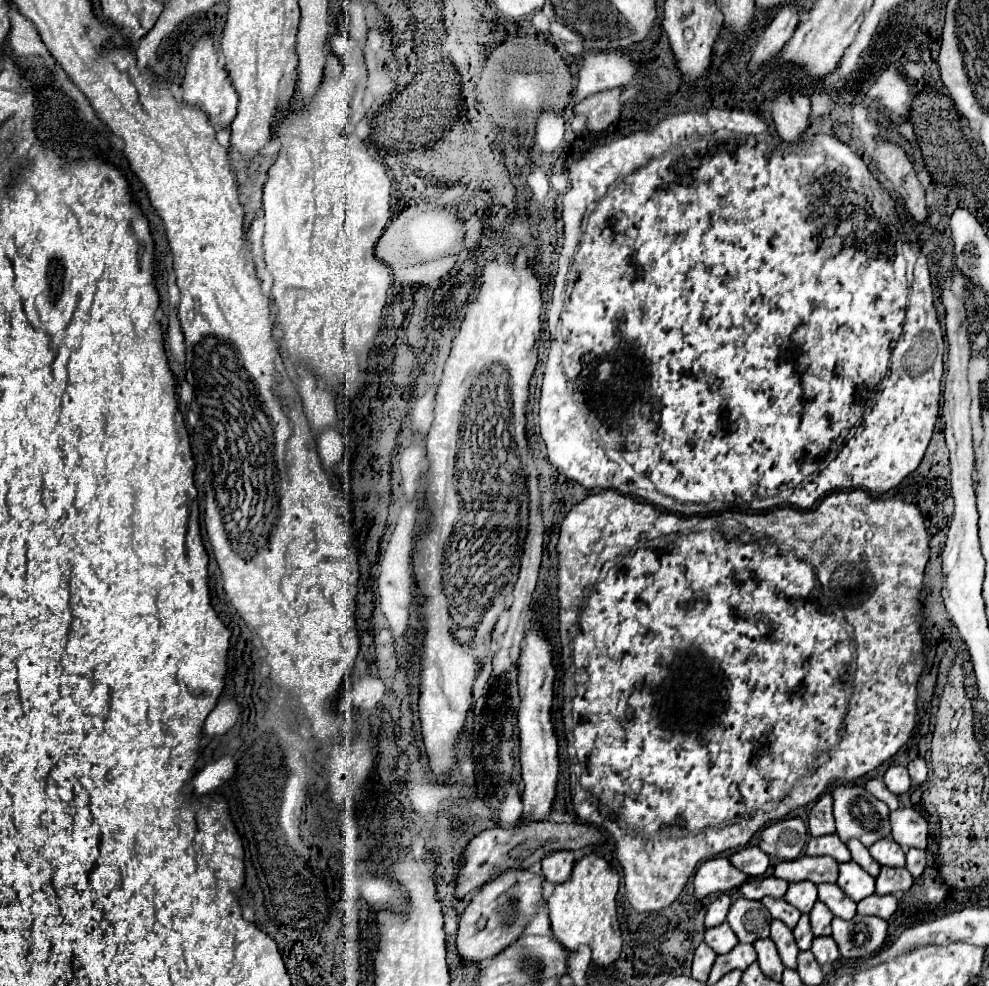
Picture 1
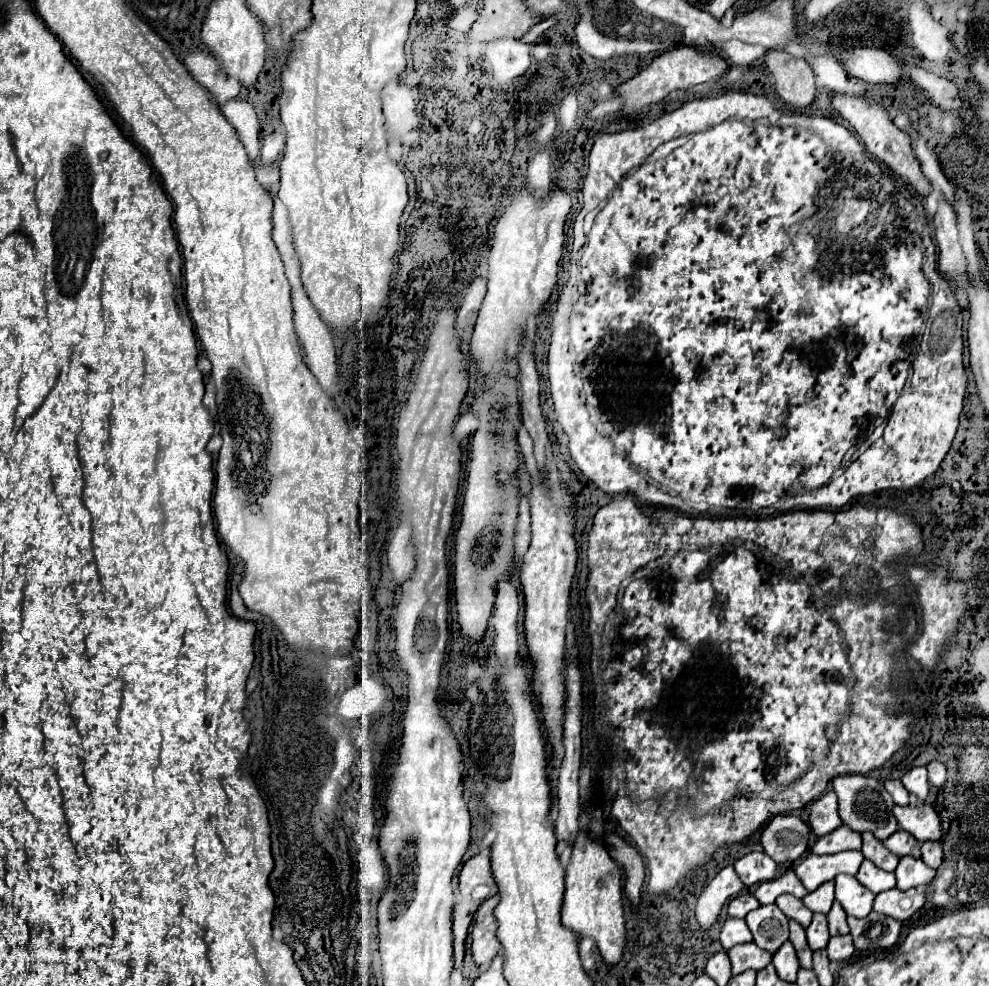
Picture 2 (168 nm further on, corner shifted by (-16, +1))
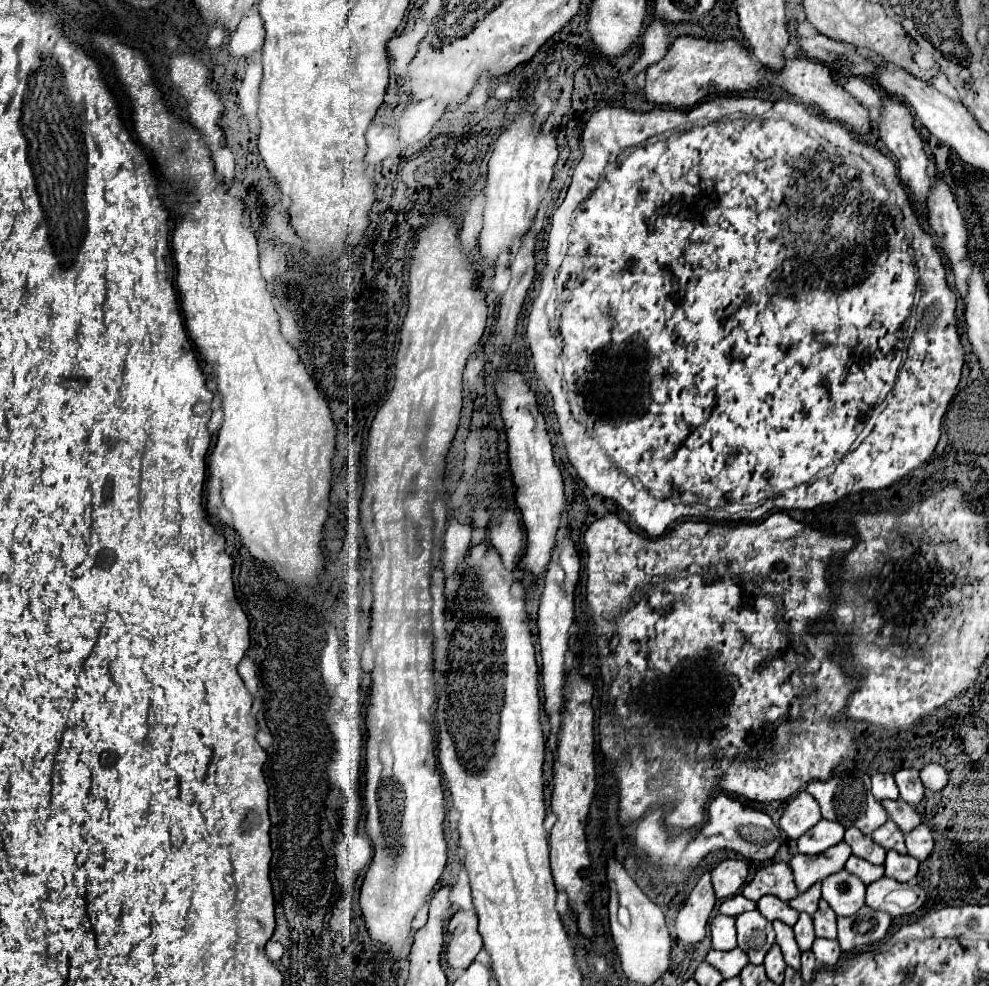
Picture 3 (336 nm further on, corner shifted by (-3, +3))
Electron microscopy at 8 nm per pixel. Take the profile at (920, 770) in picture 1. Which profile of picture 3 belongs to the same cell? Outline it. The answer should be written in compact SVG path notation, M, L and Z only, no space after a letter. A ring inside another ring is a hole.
M931 763L931 765L927 765L921 771L921 781L923 781L925 789L929 789L929 791L941 791L949 783L949 773L941 765Z

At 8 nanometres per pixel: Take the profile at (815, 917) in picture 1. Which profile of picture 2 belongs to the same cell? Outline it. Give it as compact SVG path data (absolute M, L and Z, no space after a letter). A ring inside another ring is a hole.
M834 901L830 913L828 913L828 927L830 935L846 935L848 933L848 923L846 923L846 911L838 901Z

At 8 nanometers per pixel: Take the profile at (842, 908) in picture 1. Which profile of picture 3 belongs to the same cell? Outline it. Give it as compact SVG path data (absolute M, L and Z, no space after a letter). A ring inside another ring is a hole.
M841 869L823 879L823 899L831 905L837 915L853 915L865 903L865 883Z

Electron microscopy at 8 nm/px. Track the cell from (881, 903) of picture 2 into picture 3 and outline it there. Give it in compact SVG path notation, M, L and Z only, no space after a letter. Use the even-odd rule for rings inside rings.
M879 879L867 885L867 905L871 909L887 911L893 917L903 913L913 913L919 909L927 899L927 893L919 885L911 886L909 883L897 883L895 879Z

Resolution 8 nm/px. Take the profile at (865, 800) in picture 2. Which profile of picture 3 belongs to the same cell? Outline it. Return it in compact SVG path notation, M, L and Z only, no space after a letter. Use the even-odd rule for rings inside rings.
M849 773L843 777L831 777L829 781L811 781L805 791L811 793L813 799L819 803L823 819L841 823L845 829L857 827L863 833L871 835L879 825L883 825L887 821L887 811L873 797L871 781L869 781L869 775L865 775L865 773Z

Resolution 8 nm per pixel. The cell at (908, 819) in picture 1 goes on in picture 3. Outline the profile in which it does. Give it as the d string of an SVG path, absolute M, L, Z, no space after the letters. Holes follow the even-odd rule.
M885 799L885 801L883 801L883 807L887 809L889 817L899 825L899 829L901 829L903 833L909 833L911 829L915 829L915 825L921 823L919 813L917 813L911 805L907 805L905 801L901 801L901 799L897 799L897 801Z

